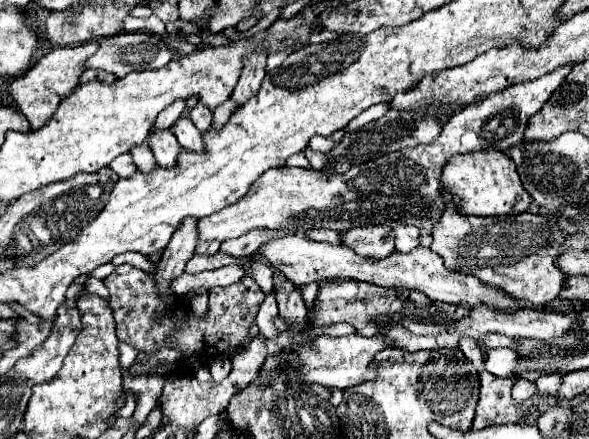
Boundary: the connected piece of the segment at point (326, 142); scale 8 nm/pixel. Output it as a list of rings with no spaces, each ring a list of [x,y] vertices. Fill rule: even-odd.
[[[345,129],[337,131],[337,133],[331,133],[329,137],[321,137],[321,135],[315,135],[311,141],[309,141],[309,147],[313,151],[319,151],[319,153],[327,153],[329,149],[333,149],[333,145],[337,145],[337,141],[341,141],[341,137],[345,135]]]

